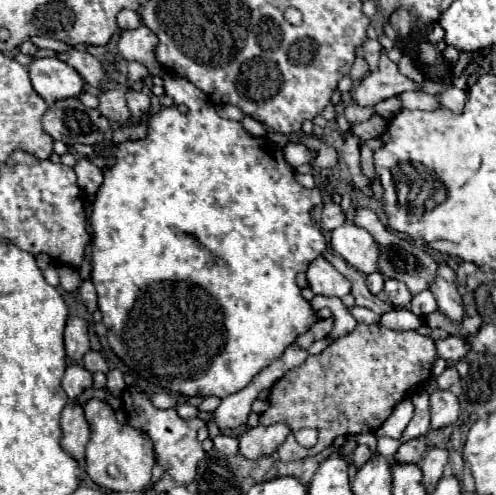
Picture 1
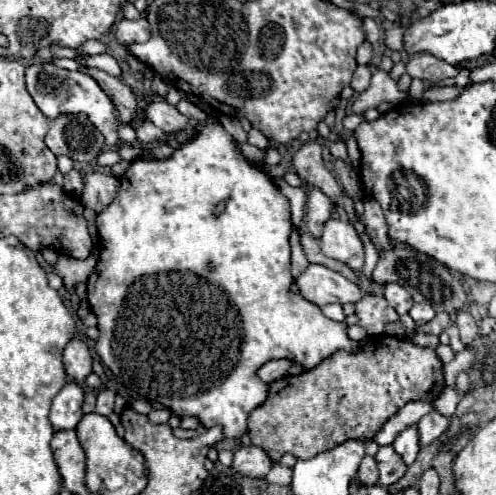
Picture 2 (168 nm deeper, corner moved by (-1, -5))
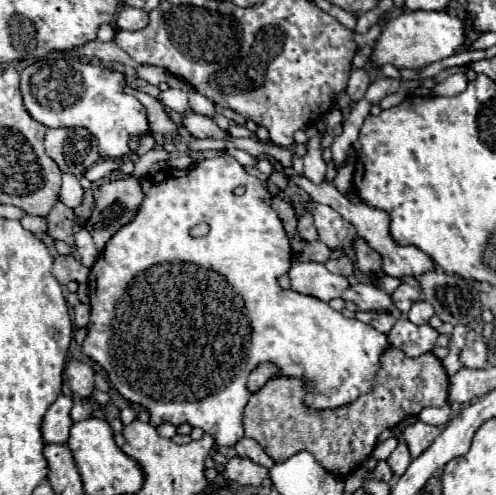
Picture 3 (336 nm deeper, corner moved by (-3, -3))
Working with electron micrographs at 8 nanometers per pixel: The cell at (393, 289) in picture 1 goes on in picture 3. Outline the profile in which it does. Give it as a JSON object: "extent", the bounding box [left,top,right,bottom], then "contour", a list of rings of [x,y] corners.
{"extent":[391,282,421,314],"contour":[[[403,282],[403,284],[401,284],[401,286],[391,294],[391,298],[393,298],[395,306],[397,306],[403,314],[407,314],[409,308],[411,308],[415,302],[421,300],[419,292],[417,292],[411,284],[405,284],[405,282]]]}

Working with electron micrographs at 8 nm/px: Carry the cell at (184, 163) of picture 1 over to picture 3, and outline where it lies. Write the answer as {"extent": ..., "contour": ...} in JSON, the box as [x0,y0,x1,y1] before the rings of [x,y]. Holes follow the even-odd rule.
{"extent":[81,154,389,446],"contour":[[[219,154],[215,158],[203,160],[203,164],[199,164],[197,168],[189,168],[189,170],[169,170],[169,172],[157,172],[155,176],[147,176],[141,180],[143,192],[145,192],[145,200],[137,212],[137,216],[123,226],[119,232],[115,232],[115,236],[107,242],[105,250],[99,254],[97,262],[91,268],[89,274],[89,298],[91,298],[91,320],[87,324],[87,338],[81,346],[83,354],[91,360],[95,360],[99,366],[103,366],[103,370],[107,372],[111,384],[117,388],[117,392],[133,402],[143,406],[151,420],[149,424],[191,424],[195,428],[201,428],[203,432],[211,434],[213,440],[219,446],[235,446],[237,440],[243,438],[243,408],[249,400],[249,390],[247,390],[247,378],[251,374],[253,368],[257,368],[263,362],[271,362],[277,366],[277,372],[281,376],[287,378],[299,378],[305,380],[309,386],[305,386],[305,404],[311,410],[335,410],[341,406],[351,404],[353,400],[357,400],[361,394],[367,394],[373,388],[373,378],[379,372],[379,360],[383,356],[383,352],[389,348],[387,336],[377,332],[373,326],[363,324],[355,318],[345,318],[341,312],[333,310],[327,302],[323,300],[315,300],[315,296],[303,296],[299,292],[293,290],[283,290],[277,284],[277,278],[281,274],[289,272],[291,266],[291,246],[287,240],[287,234],[283,230],[283,224],[277,216],[277,212],[269,206],[267,198],[269,192],[265,188],[265,184],[247,174],[243,170],[243,166],[227,154]],[[237,186],[245,186],[245,194],[243,196],[235,196],[233,188]],[[197,224],[207,224],[209,232],[201,238],[193,238],[189,234],[189,230]]]}

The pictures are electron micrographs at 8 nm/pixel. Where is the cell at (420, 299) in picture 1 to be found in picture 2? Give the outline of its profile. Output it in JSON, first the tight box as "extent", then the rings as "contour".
{"extent":[409,304,435,326],"contour":[[[415,304],[415,306],[409,310],[409,316],[413,318],[413,322],[415,322],[417,326],[423,326],[425,322],[429,322],[429,320],[435,318],[435,310],[433,310],[433,306],[429,306],[429,304]]]}

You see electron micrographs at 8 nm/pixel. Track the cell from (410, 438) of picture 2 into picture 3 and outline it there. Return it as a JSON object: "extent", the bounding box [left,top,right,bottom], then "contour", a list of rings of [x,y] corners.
{"extent":[387,442,411,476],"contour":[[[401,442],[395,448],[395,452],[391,452],[391,456],[387,458],[387,464],[389,464],[389,468],[391,468],[391,472],[395,476],[401,476],[407,470],[409,462],[411,462],[411,456],[409,456],[409,450],[407,450],[407,444],[405,442]]]}

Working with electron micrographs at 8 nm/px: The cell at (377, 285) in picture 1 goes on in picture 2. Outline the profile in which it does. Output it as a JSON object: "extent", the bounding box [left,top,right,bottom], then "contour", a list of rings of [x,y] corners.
{"extent":[355,294,399,336],"contour":[[[365,294],[355,306],[359,316],[359,326],[363,326],[369,336],[379,336],[387,322],[399,320],[397,312],[385,302],[383,296],[377,294]]]}

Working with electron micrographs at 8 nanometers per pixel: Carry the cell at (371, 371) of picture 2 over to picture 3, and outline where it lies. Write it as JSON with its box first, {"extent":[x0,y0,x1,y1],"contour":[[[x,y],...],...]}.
{"extent":[243,348,449,478],"contour":[[[389,348],[381,358],[373,392],[359,396],[355,402],[337,410],[315,412],[301,404],[303,380],[275,376],[249,398],[243,412],[243,428],[245,436],[257,440],[273,462],[283,462],[307,450],[327,472],[347,478],[367,460],[383,430],[397,426],[407,416],[417,416],[427,406],[445,406],[447,388],[449,376],[441,360],[431,352],[409,358],[399,348]]]}

